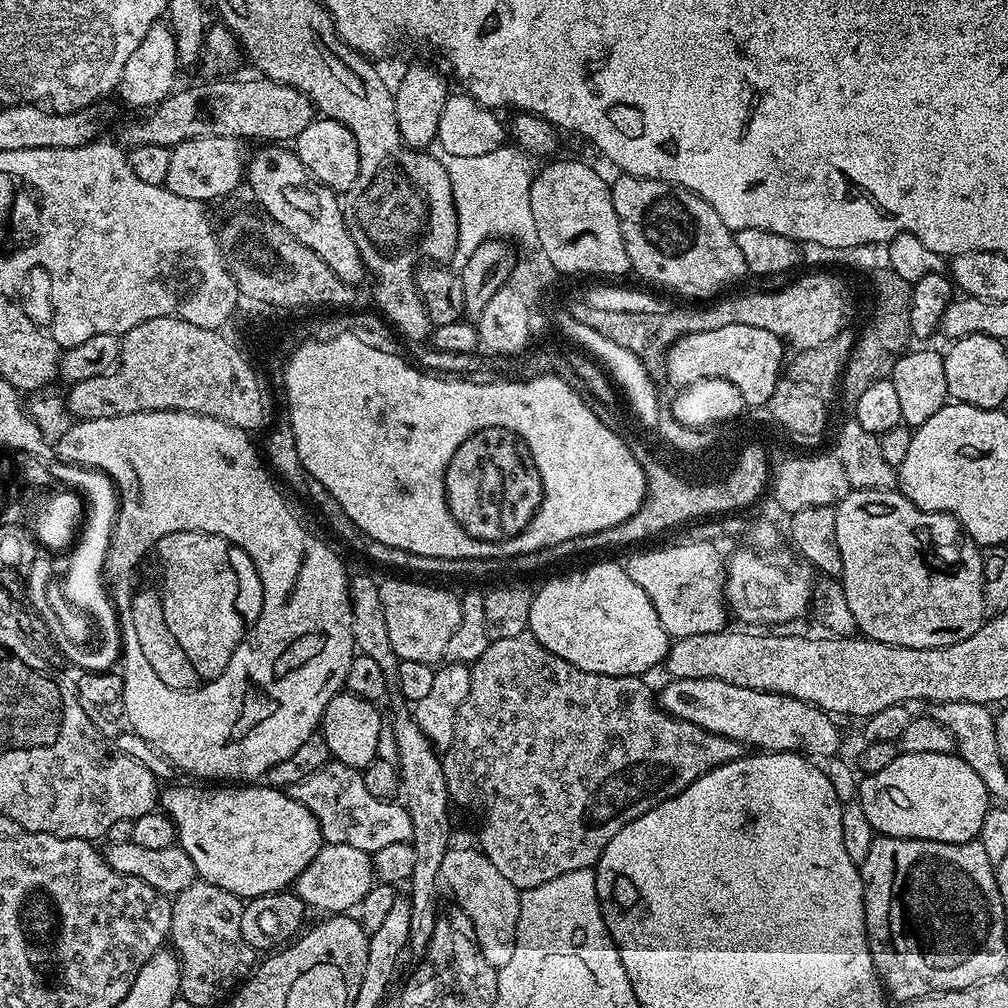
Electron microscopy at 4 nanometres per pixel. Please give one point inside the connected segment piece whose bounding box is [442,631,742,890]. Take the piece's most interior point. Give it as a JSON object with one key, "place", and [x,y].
{"place":[551,760]}

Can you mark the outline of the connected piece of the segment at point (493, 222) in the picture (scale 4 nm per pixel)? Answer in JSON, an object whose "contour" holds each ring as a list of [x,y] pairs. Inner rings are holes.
{"contour":[[[501,146],[488,155],[464,158],[464,164],[460,164],[460,168],[464,168],[464,172],[460,172],[460,192],[452,192],[452,196],[459,220],[457,253],[467,258],[491,236],[514,233],[521,248],[517,249],[517,260],[510,271],[508,284],[528,303],[534,304],[543,290],[558,278],[558,273],[553,264],[543,258],[541,239],[534,222],[530,186],[535,171],[531,163],[531,157],[515,146]]]}

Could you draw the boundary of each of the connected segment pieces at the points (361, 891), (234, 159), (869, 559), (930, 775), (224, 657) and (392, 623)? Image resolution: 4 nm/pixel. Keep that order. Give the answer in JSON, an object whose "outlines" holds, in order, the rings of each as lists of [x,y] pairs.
{"outlines":[[[[325,843],[296,879],[294,891],[311,909],[324,910],[326,914],[344,914],[366,896],[374,887],[374,881],[371,853],[341,843]]],[[[225,136],[218,138],[194,138],[187,140],[172,148],[172,157],[170,158],[170,170],[166,174],[164,184],[174,194],[178,194],[182,198],[190,198],[191,200],[199,200],[201,202],[209,202],[208,200],[216,200],[219,196],[226,196],[234,191],[246,176],[246,152],[243,152],[241,141],[231,140]]],[[[858,488],[849,490],[834,505],[832,535],[839,553],[839,571],[844,578],[842,591],[850,606],[850,614],[854,618],[857,629],[867,639],[877,640],[880,644],[891,644],[894,648],[941,648],[954,646],[954,642],[962,642],[970,638],[983,626],[986,619],[984,610],[984,579],[982,578],[982,562],[984,556],[976,541],[970,539],[960,523],[949,512],[927,512],[910,501],[905,500],[899,491],[888,488]]],[[[898,754],[886,770],[867,773],[863,779],[858,803],[881,836],[964,844],[979,837],[990,807],[982,779],[956,754]]],[[[174,531],[156,543],[162,568],[160,597],[164,618],[203,681],[220,677],[246,631],[236,608],[238,585],[228,552],[228,541],[202,531]]],[[[396,578],[400,580],[379,581],[382,598],[382,614],[386,614],[386,631],[390,634],[390,646],[398,659],[410,662],[426,662],[435,665],[444,660],[446,642],[460,625],[461,597],[435,588],[435,583],[419,584],[416,578]]]]}

